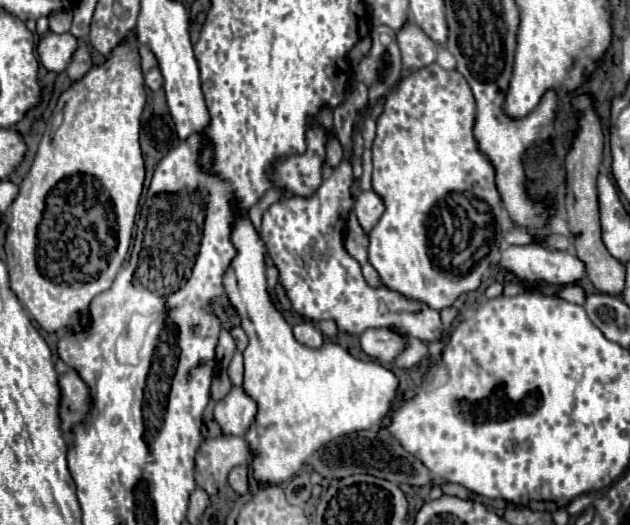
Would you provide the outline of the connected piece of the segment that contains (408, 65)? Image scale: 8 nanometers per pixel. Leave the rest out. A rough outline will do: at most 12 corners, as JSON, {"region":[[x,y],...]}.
{"region":[[407,21],[397,31],[403,69],[435,61],[435,43]]}

